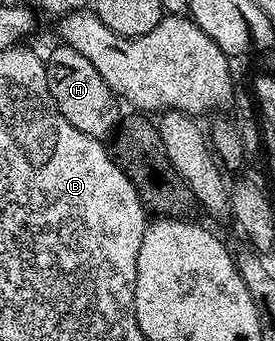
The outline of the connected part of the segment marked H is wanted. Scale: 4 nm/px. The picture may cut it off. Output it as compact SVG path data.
M57 45L57 48L47 55L45 68L47 85L59 113L63 113L63 117L67 117L67 121L71 121L75 129L87 133L92 139L104 140L119 122L119 99L107 85L107 81L99 77L99 69L95 69L95 65L91 65L91 61L83 57L83 53L75 53L75 49L64 45Z

